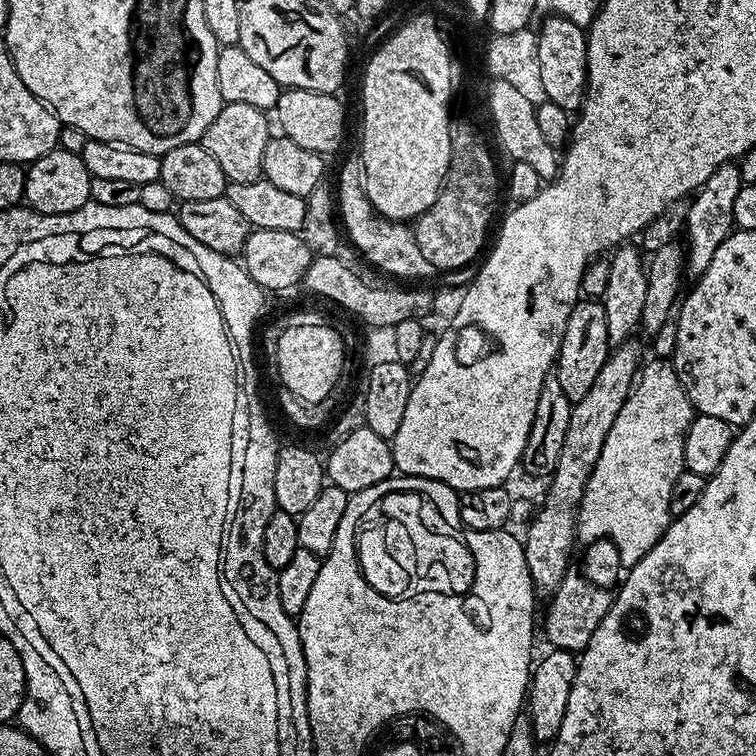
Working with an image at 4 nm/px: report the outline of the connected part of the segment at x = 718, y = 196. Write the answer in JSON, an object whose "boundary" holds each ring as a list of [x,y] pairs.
{"boundary":[[[729,162],[718,166],[714,174],[706,178],[706,182],[691,197],[689,216],[686,225],[688,244],[686,243],[686,272],[689,277],[699,278],[710,266],[714,258],[714,250],[726,242],[726,238],[734,231],[734,198],[738,198],[738,190],[744,183],[740,177],[739,163]]]}

